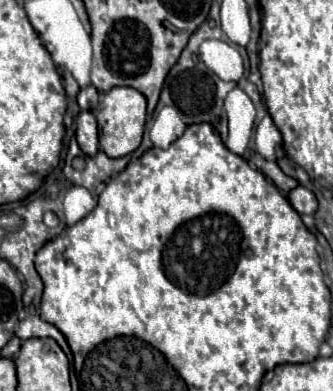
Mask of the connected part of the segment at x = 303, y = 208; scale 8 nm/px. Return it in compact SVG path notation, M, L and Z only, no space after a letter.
M297 186L287 194L289 204L299 212L299 214L315 214L317 210L317 198L311 190L307 190L305 186Z

